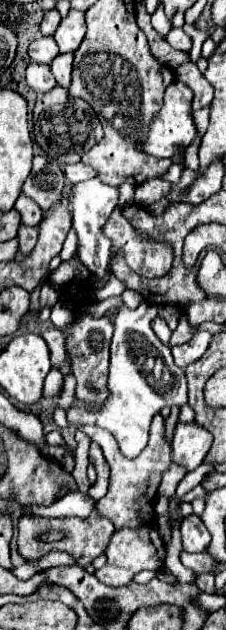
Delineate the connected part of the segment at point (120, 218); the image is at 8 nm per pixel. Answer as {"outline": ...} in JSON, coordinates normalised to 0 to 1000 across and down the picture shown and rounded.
{"outline":[[[513,329],[496,335],[496,341],[469,351],[451,370],[496,383],[496,392],[504,392],[496,395],[496,411],[522,402],[540,402],[549,411],[558,411],[558,417],[566,417],[566,424],[584,430],[602,430],[611,437],[628,437],[628,440],[708,440],[708,437],[743,433],[743,427],[761,421],[761,395],[743,389],[708,389],[708,386],[664,383],[646,373],[611,373],[593,367],[593,360],[566,354],[566,348],[540,341],[540,332],[531,329]]]}

